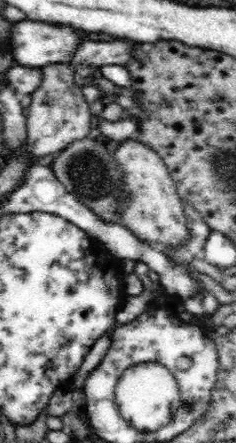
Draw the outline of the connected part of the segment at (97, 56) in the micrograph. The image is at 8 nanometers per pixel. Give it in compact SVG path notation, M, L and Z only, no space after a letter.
M82 32L79 49L68 65L127 65L132 59L134 45L135 42L122 38L114 38L111 42L90 40L87 33Z

